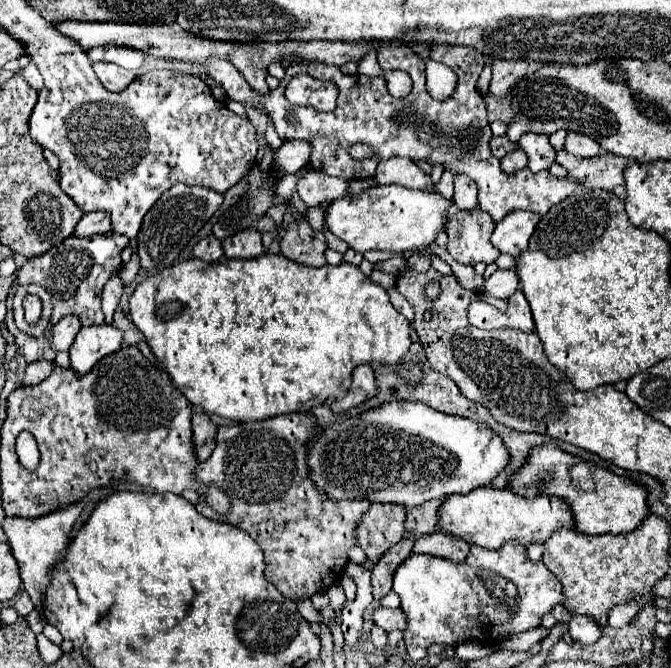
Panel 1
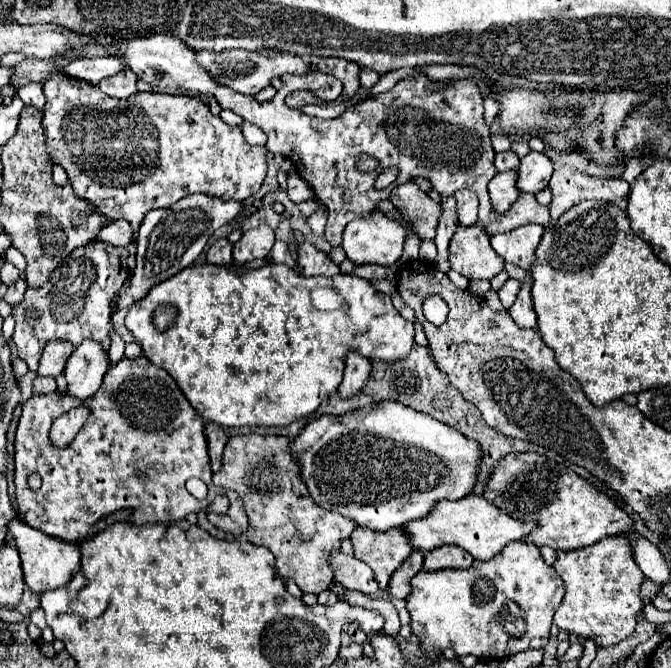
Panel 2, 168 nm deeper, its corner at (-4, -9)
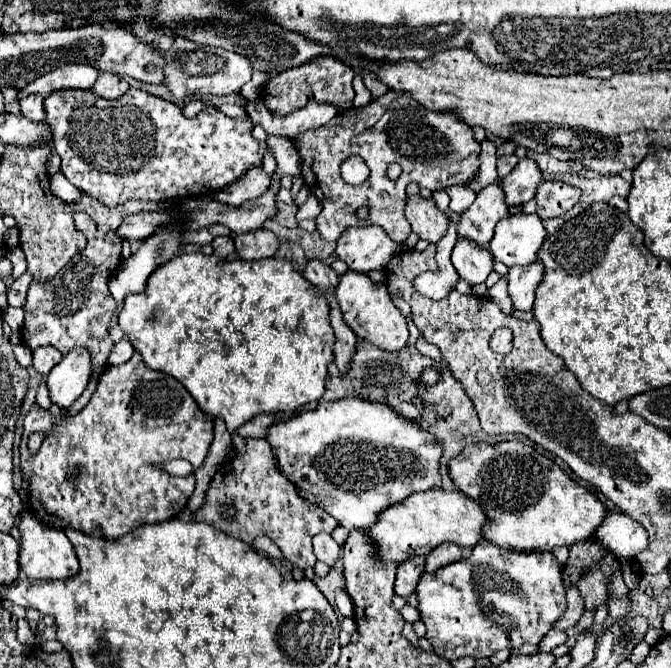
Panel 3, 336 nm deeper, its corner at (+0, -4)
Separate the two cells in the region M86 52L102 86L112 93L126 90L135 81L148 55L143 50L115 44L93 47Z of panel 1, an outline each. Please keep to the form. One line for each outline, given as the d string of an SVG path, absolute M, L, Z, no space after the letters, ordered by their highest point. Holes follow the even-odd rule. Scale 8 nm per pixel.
M115 44L93 47L86 52L92 63L111 62L137 73L140 72L145 57L148 55L143 50L137 50L137 48L129 46L116 46Z
M94 62L92 67L104 89L110 90L112 93L126 90L137 76L137 72L126 70L111 62Z

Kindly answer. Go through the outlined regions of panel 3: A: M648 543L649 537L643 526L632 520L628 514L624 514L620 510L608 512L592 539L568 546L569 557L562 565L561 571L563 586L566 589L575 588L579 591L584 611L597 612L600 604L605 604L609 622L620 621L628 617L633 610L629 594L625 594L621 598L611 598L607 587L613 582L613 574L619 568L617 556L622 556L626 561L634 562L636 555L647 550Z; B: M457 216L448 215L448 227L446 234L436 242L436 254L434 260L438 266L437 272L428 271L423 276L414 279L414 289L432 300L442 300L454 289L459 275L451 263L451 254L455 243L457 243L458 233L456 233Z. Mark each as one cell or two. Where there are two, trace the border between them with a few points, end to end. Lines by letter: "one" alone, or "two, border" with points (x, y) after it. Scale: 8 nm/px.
A: two, border (593, 538), (602, 543), (616, 557)
B: one

